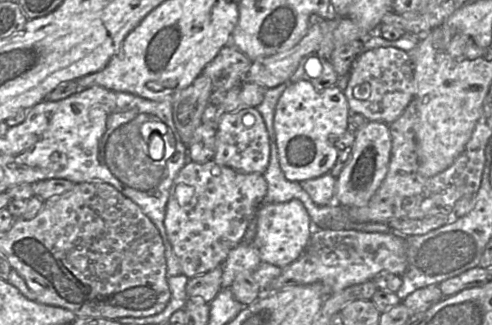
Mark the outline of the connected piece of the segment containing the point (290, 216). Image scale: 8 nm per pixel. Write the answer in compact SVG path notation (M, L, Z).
M297 199L281 203L263 203L256 216L257 231L253 243L262 262L278 267L286 267L298 259L314 232L313 222L305 206Z

